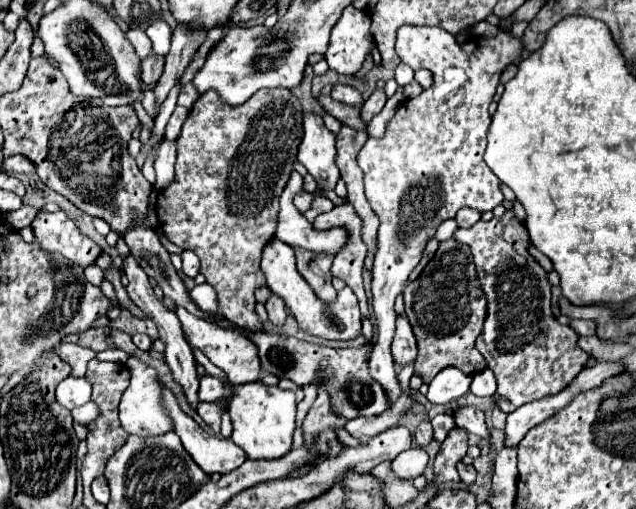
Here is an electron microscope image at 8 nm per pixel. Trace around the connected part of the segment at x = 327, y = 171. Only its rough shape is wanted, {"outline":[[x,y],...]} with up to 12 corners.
{"outline":[[303,115],[297,161],[321,191],[339,179],[335,135],[321,115]]}

